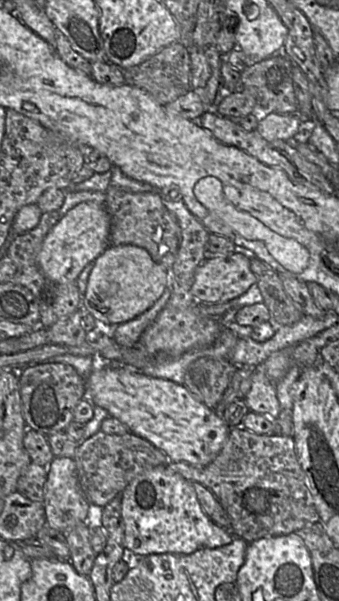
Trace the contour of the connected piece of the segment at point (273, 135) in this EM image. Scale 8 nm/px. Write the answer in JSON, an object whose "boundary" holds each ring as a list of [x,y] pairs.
{"boundary":[[[269,113],[259,120],[255,130],[267,141],[287,141],[299,132],[301,123],[299,113]]]}

